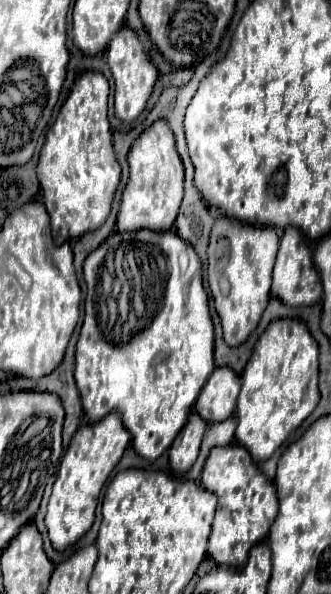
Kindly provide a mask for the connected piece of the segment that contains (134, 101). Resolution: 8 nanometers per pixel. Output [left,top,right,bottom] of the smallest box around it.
[106,27,158,121]

